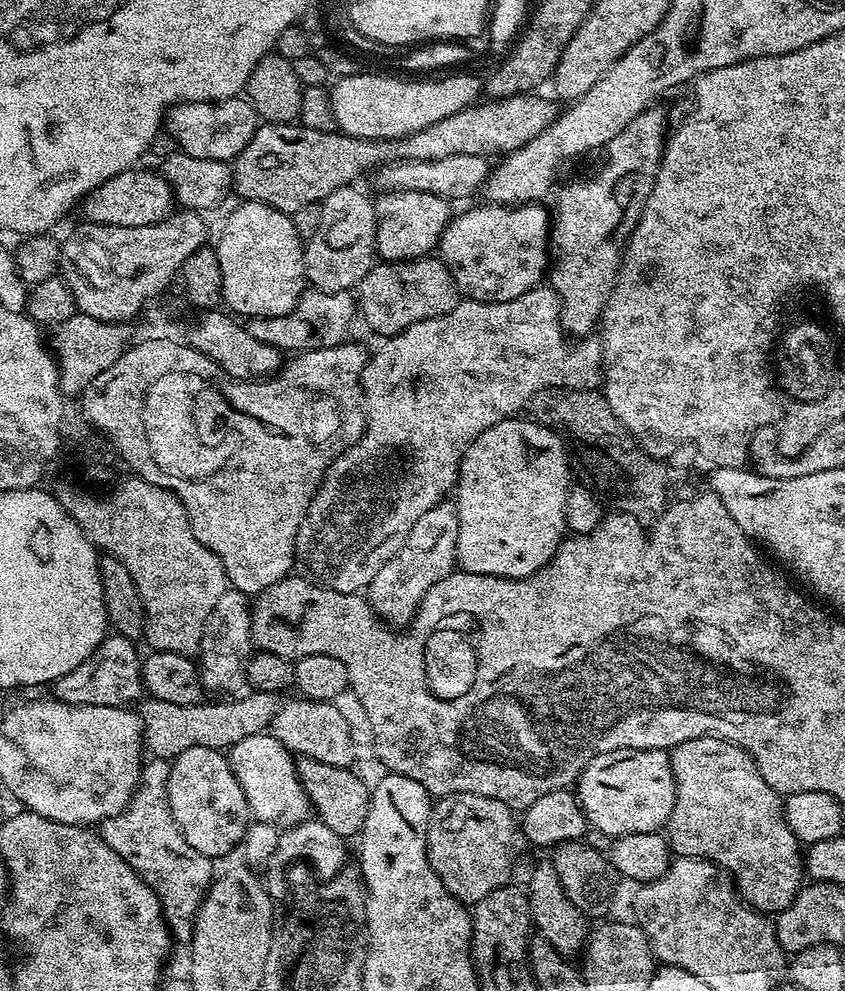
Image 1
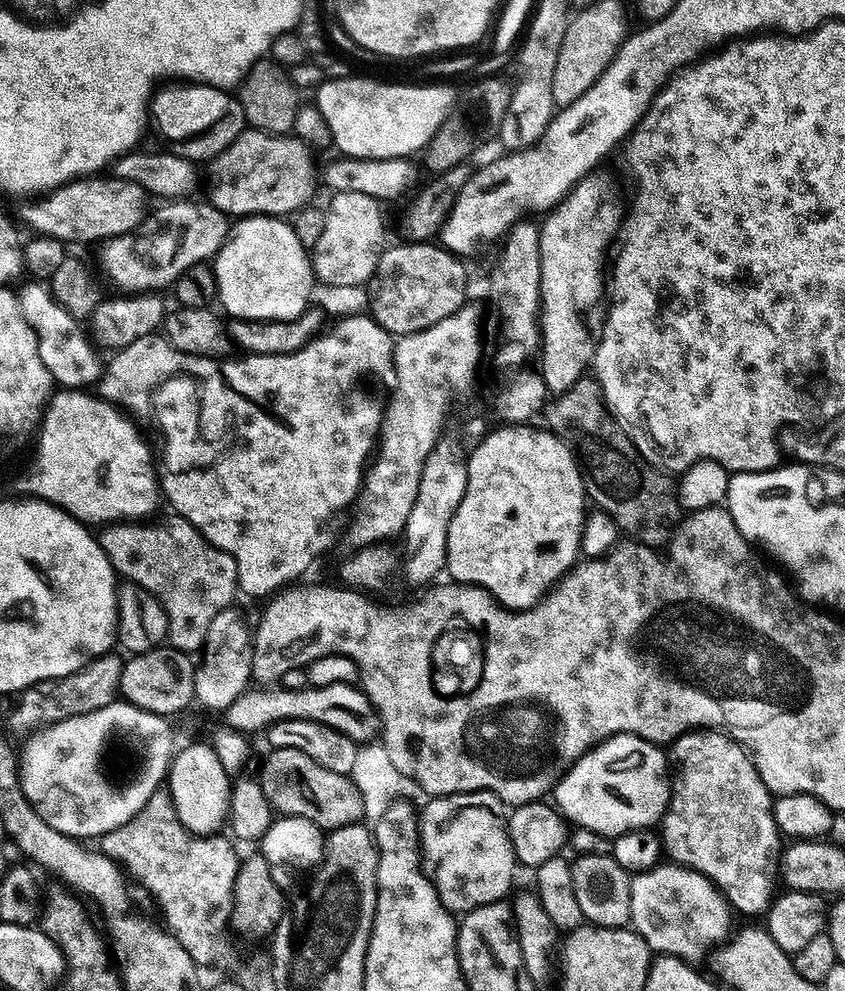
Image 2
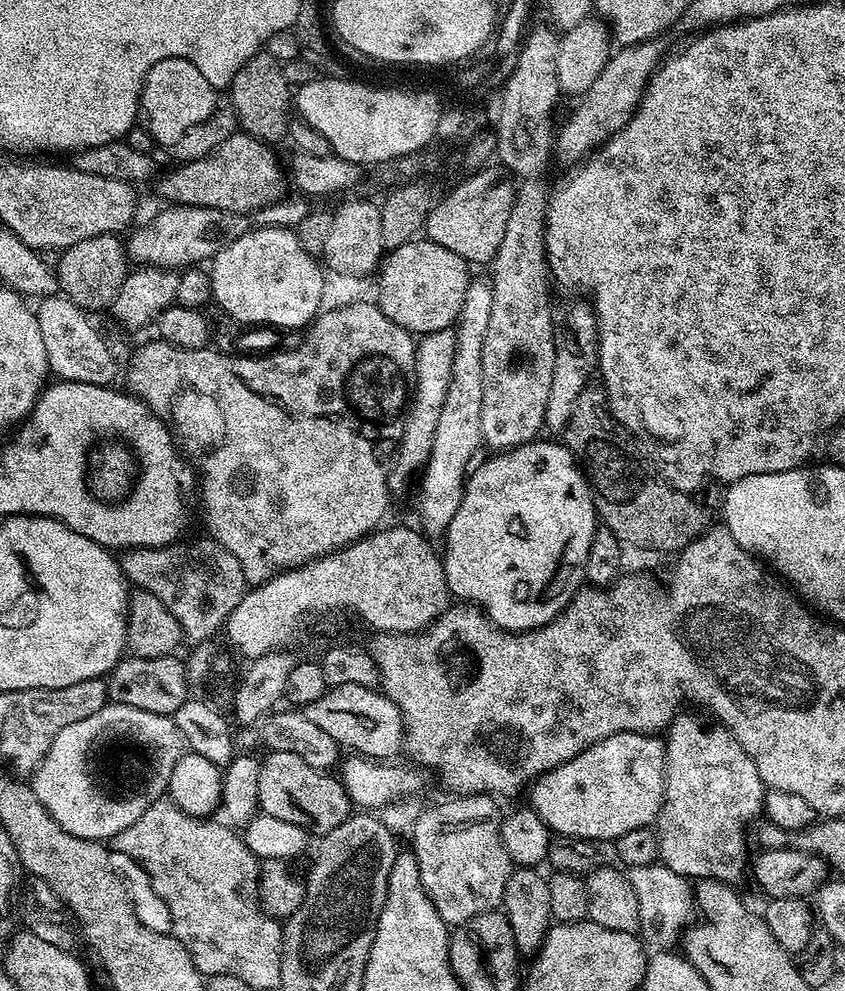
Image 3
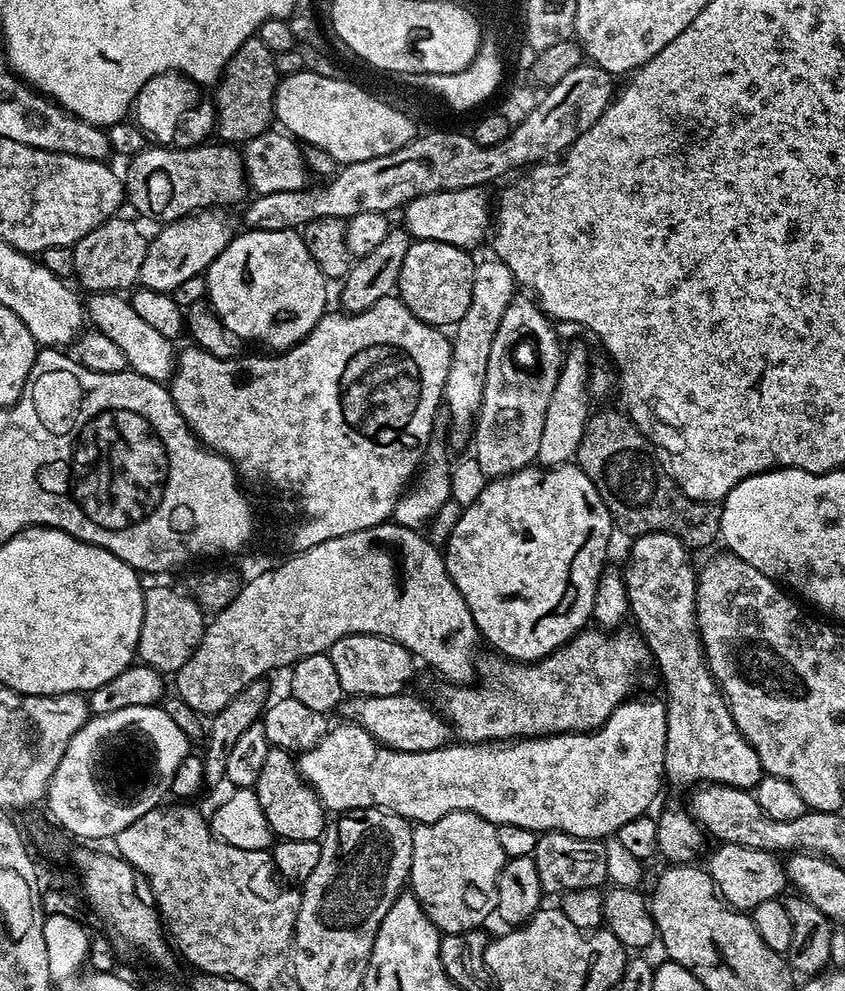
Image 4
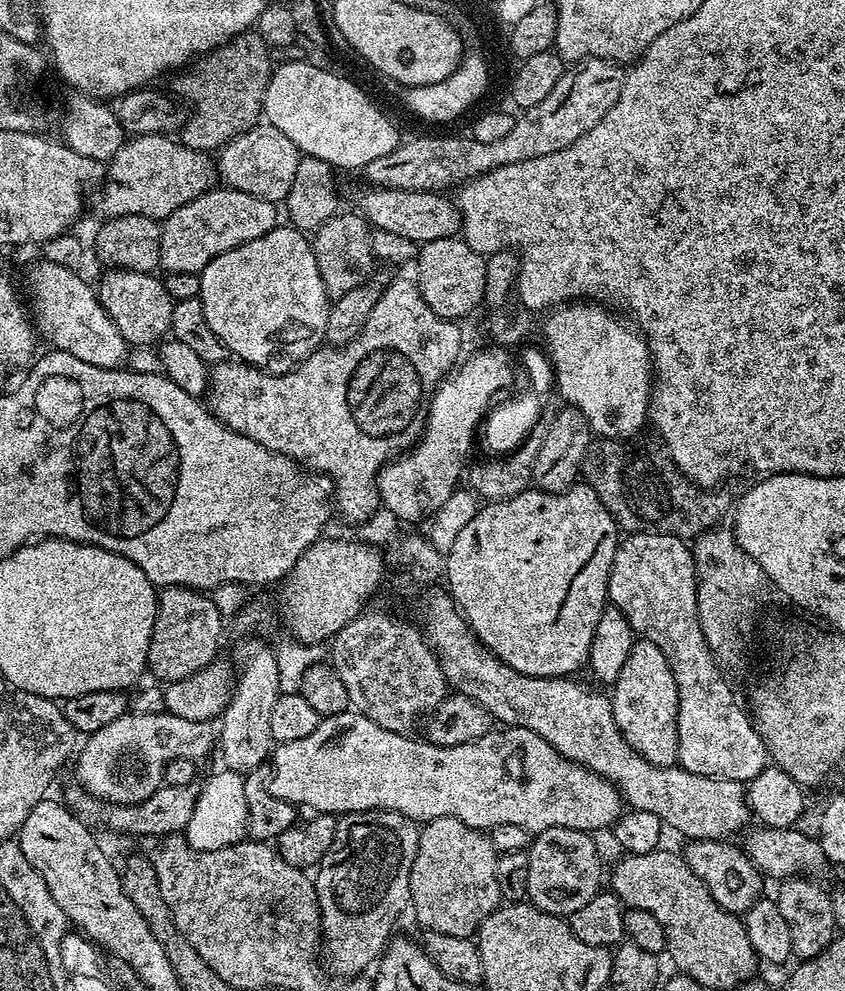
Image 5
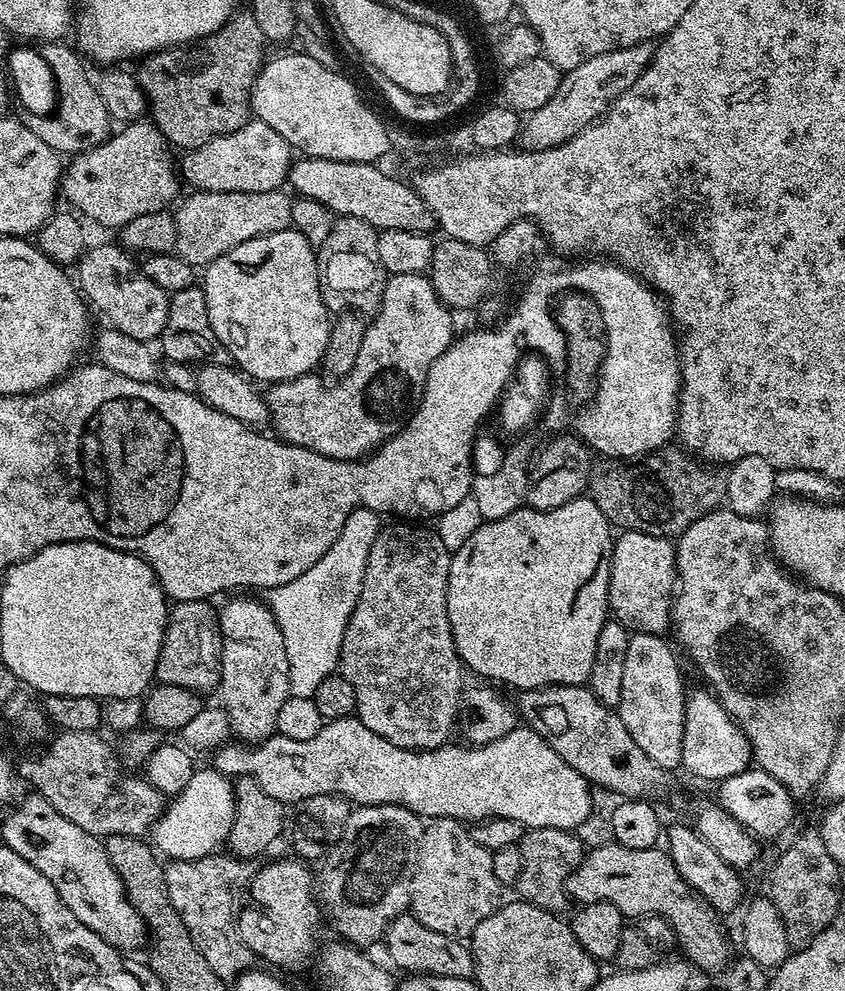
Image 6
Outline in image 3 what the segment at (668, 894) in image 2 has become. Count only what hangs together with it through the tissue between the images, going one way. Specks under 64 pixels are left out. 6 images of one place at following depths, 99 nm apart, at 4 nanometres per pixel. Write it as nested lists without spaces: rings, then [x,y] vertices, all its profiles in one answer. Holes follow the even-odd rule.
[[[659,862],[628,868],[626,875],[630,886],[634,886],[634,894],[638,894],[638,916],[643,939],[653,940],[656,946],[675,945],[672,943],[681,939],[685,927],[694,920],[693,885],[685,877],[674,874],[674,870]]]

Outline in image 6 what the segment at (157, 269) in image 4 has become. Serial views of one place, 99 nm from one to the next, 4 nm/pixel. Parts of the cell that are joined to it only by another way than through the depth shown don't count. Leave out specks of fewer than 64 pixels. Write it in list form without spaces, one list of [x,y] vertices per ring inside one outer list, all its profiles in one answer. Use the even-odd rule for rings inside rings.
[[[196,190],[191,194],[193,196],[174,212],[176,218],[174,252],[193,266],[207,266],[222,254],[234,250],[234,246],[242,242],[250,242],[250,238],[255,236],[265,236],[267,232],[283,232],[292,223],[293,197],[284,190],[275,192],[202,192]]]

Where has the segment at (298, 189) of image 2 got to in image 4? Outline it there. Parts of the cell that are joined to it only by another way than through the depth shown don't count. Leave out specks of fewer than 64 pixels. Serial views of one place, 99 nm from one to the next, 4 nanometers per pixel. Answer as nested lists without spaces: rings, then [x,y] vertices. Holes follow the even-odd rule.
[[[205,142],[197,148],[148,146],[131,157],[127,161],[128,173],[122,176],[127,203],[132,203],[144,216],[171,222],[201,210],[243,201],[250,192],[243,155],[227,143],[212,143]]]

